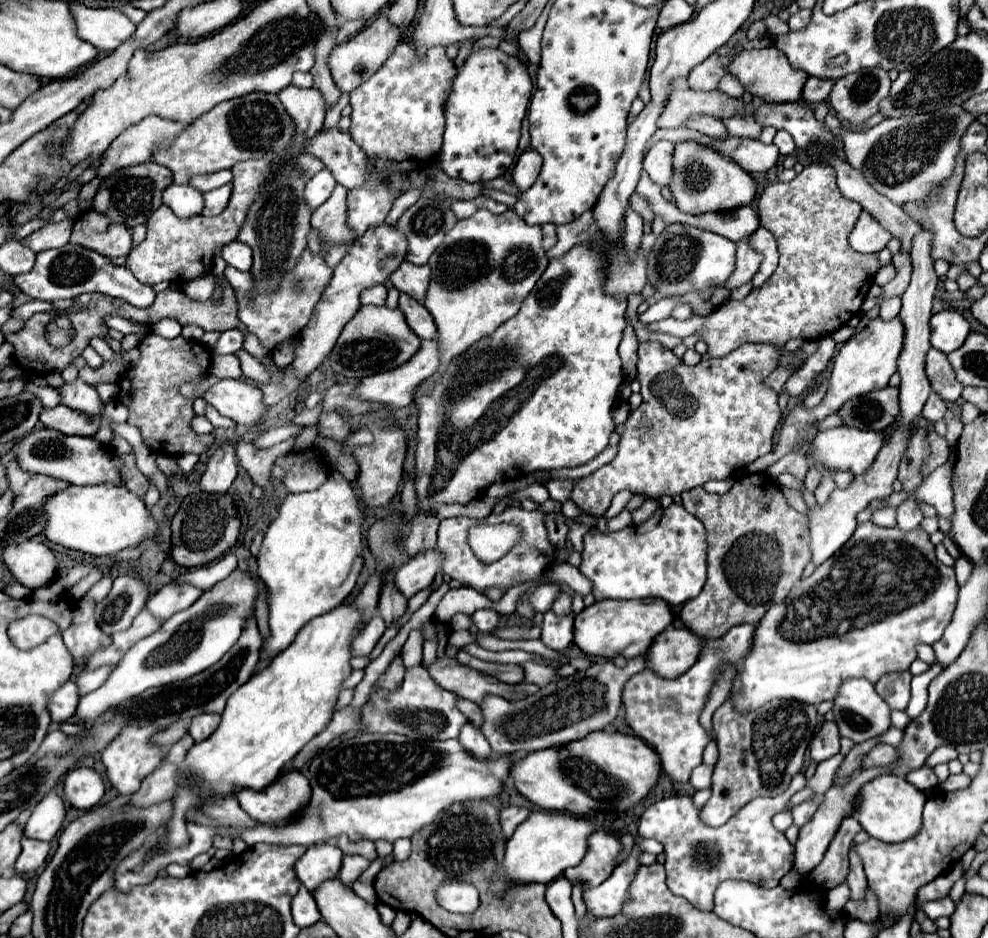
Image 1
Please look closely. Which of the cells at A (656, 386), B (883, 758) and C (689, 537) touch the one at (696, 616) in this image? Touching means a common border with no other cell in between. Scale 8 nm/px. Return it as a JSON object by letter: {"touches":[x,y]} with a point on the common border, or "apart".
{"A":{"touches":[691,488]},"B":"apart","C":{"touches":[706,552]}}

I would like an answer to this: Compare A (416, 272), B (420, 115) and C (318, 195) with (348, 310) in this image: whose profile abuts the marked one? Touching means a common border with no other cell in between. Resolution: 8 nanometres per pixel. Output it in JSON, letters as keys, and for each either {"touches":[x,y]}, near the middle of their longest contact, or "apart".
{"A":{"touches":[396,269]},"B":{"touches":[367,230]},"C":"apart"}

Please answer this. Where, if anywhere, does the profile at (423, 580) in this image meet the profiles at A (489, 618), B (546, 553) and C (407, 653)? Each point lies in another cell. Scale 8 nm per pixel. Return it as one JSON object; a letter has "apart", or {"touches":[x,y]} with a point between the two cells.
{"A":"apart","B":{"touches":[441,558]},"C":"apart"}

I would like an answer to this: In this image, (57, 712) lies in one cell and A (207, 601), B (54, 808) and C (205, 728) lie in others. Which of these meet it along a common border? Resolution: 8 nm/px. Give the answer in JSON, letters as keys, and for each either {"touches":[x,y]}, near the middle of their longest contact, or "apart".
{"A":{"touches":[77,705]},"B":"apart","C":"apart"}

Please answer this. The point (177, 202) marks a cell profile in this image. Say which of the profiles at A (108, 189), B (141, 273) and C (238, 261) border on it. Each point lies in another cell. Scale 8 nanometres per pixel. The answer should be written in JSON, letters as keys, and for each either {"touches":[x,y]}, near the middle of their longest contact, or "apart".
{"A":{"touches":[163,192]},"B":{"touches":[178,215]},"C":"apart"}

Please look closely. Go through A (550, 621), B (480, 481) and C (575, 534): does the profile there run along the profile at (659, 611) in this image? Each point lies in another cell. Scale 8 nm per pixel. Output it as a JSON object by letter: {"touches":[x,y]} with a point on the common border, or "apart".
{"A":{"touches":[573,628]},"B":"apart","C":"apart"}

